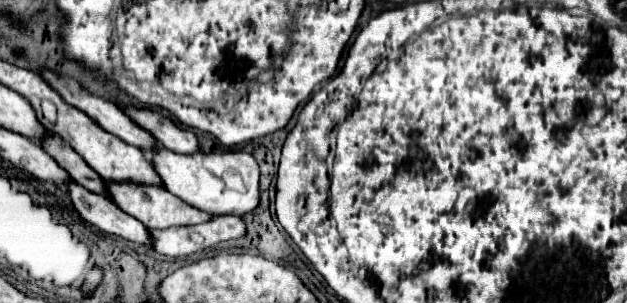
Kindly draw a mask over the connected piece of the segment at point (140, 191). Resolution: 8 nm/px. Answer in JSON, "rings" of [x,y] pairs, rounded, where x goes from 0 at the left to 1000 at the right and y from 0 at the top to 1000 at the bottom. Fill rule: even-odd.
{"rings":[[[172,601],[172,627],[179,634],[179,660],[191,680],[191,693],[198,693],[201,706],[220,719],[233,752],[242,759],[265,759],[274,746],[309,746],[309,739],[325,739],[335,733],[338,713],[297,673],[293,660],[287,660],[284,647],[271,640],[268,627],[252,627],[249,614],[214,614],[214,607],[188,607],[188,601]]]}

